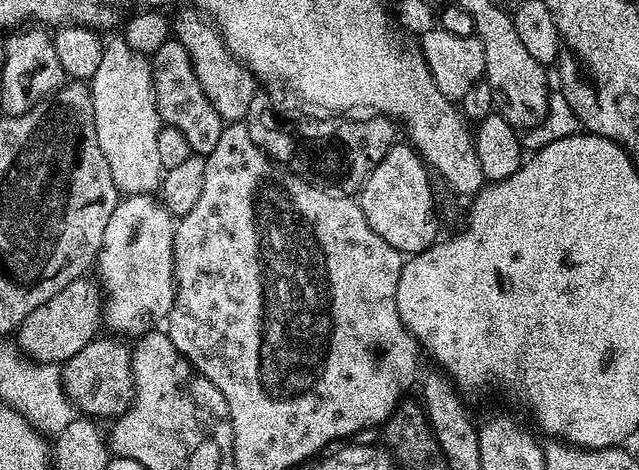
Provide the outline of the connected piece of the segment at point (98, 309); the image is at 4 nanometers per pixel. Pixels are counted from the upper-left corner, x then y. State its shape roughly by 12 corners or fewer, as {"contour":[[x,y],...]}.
{"contour":[[78,278],[25,316],[16,343],[61,364],[97,336],[101,288]]}

